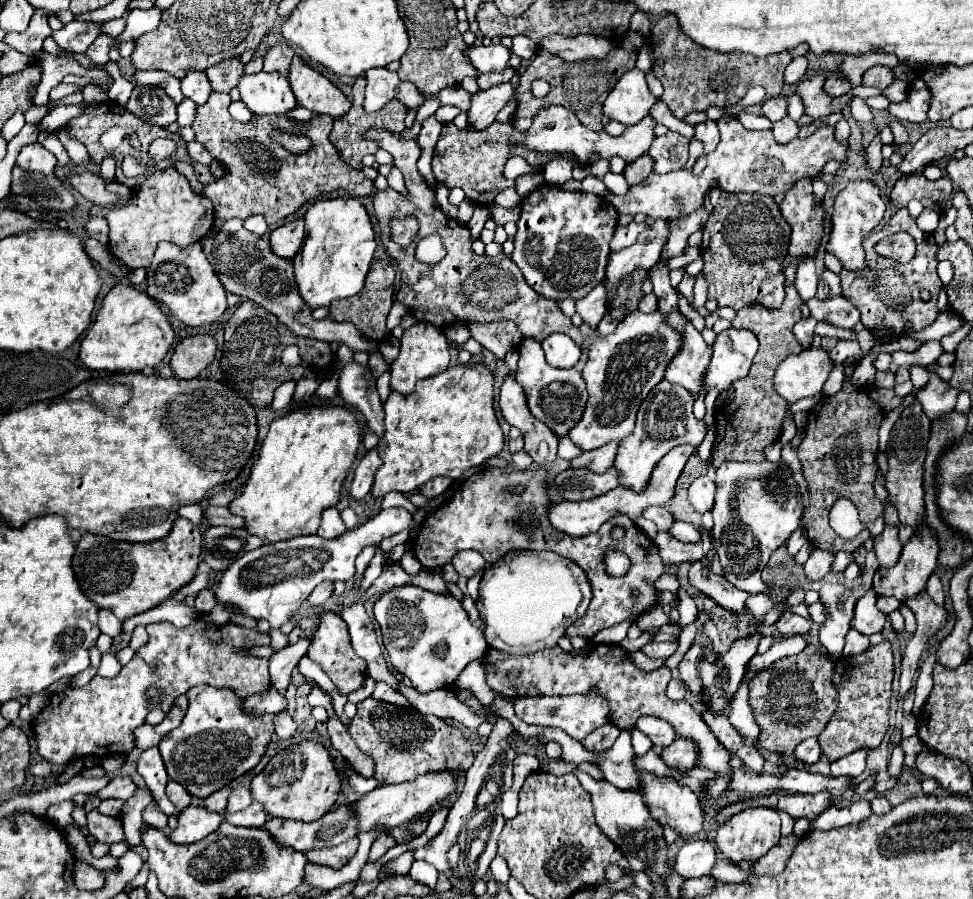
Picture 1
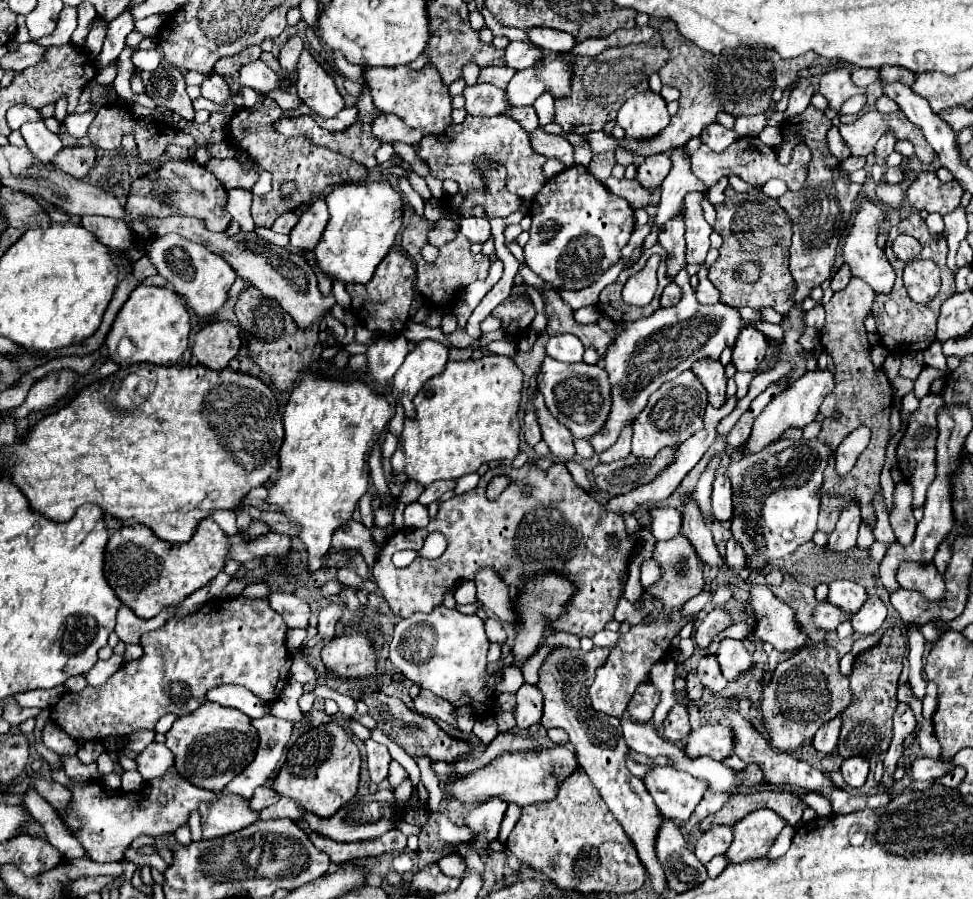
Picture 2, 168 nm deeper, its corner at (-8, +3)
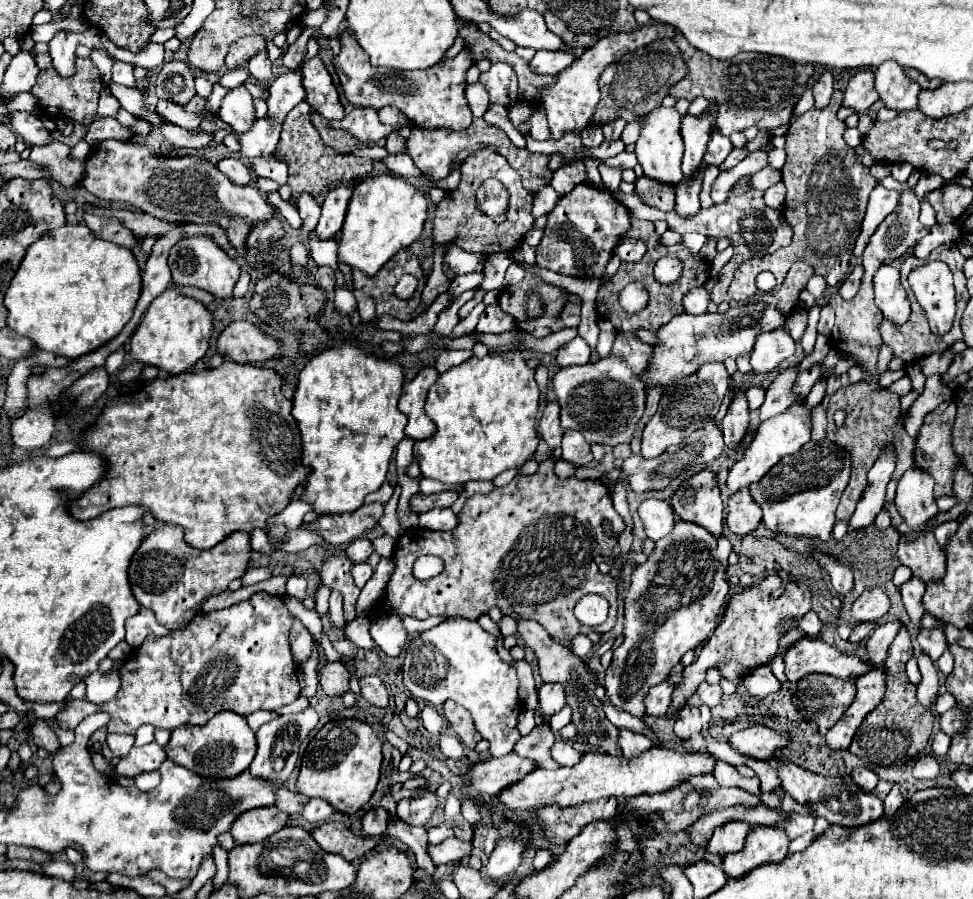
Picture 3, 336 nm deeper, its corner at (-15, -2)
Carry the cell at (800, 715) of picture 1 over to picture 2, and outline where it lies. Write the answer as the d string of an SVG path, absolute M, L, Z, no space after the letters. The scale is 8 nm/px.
M827 641L803 647L787 661L779 663L771 681L761 695L763 723L769 733L769 743L783 753L795 753L811 743L817 729L841 715L851 703L849 679L839 671L839 655Z

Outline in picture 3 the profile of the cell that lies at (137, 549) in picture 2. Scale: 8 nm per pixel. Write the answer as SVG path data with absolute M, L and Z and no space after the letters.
M164 524L162 528L154 530L152 534L148 534L144 538L140 550L132 558L132 564L130 564L132 592L144 608L150 608L156 614L156 618L158 618L158 622L162 622L162 626L166 626L168 630L182 630L184 626L190 624L190 620L198 614L198 610L210 596L224 592L232 580L244 576L244 572L250 566L250 552L252 552L250 534L244 534L244 532L230 534L224 542L220 542L218 546L214 546L210 550L198 550L198 548L192 548L186 544L184 528Z

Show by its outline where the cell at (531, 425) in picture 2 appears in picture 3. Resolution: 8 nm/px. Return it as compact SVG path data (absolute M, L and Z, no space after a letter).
M556 400L546 404L546 410L544 410L544 416L540 420L540 428L538 430L540 430L542 440L546 440L546 444L550 448L558 448L560 446L560 438L564 434L564 428L560 426L560 404Z

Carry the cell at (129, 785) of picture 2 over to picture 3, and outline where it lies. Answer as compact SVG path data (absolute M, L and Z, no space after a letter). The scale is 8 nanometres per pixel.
M158 770L154 772L142 773L134 778L136 787L143 792L148 792L156 788L160 783L160 780L161 777Z

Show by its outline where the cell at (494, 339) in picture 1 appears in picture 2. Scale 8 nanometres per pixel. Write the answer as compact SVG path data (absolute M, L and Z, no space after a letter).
M521 297L521 299L505 299L503 303L499 303L493 313L493 317L501 319L501 329L509 331L513 327L515 321L523 319L523 333L525 329L531 325L533 317L535 317L535 307L531 303L529 297Z

